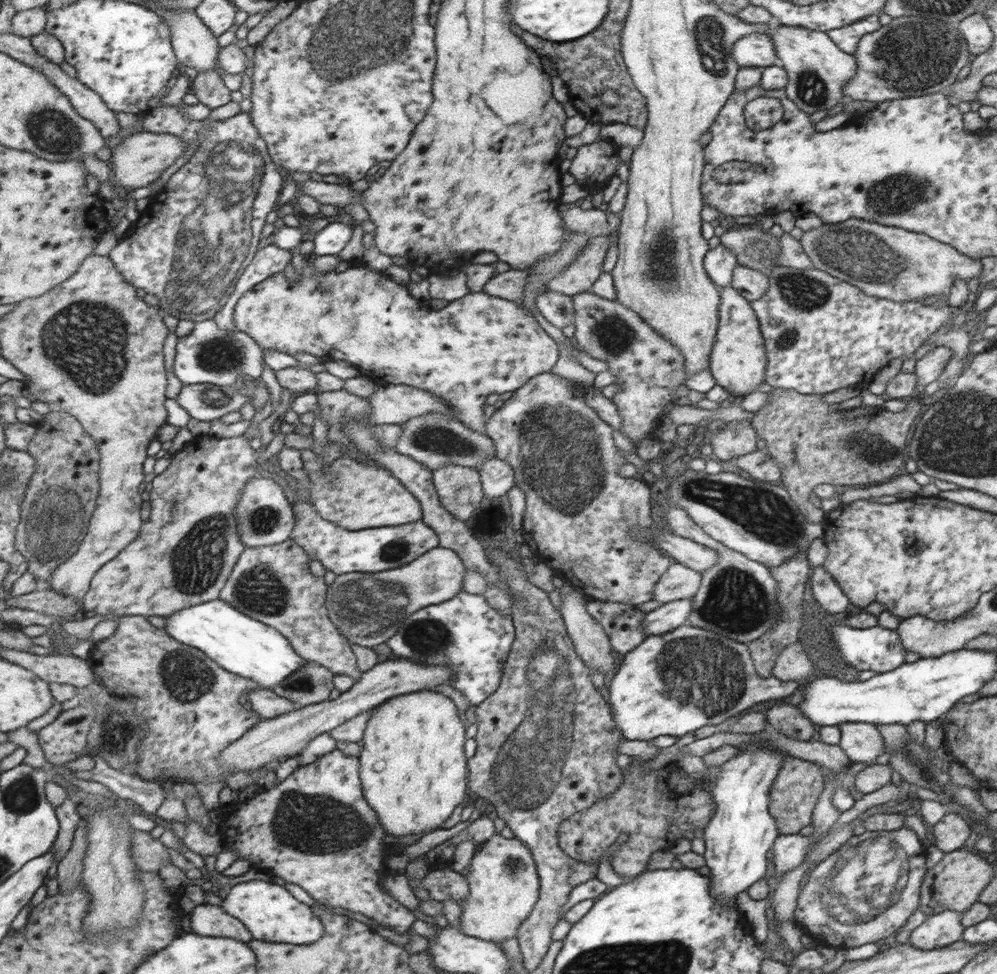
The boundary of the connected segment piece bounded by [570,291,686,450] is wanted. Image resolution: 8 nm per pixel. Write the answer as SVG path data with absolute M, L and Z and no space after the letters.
M589 291L573 295L570 299L577 329L572 341L581 352L607 362L607 371L617 377L614 383L617 385L617 392L610 398L610 401L615 404L622 419L622 434L634 444L634 450L636 450L636 444L653 428L657 428L661 410L665 402L669 402L669 392L685 384L685 358L682 357L681 350L678 350L674 343L658 334L658 331L655 331L649 323L643 322L630 307L623 306L622 303L611 299L599 298L599 295Z

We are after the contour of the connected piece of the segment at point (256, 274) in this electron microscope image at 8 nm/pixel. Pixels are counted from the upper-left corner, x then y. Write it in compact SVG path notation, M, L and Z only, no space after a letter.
M272 244L258 250L252 263L245 269L236 286L236 298L241 298L248 290L267 280L270 276L283 272L291 263L293 254L289 250L281 250Z

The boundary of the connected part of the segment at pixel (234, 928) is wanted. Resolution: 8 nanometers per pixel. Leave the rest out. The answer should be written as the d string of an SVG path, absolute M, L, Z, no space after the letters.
M199 905L189 914L192 929L195 933L209 937L237 938L241 942L250 943L254 934L235 916L220 905Z

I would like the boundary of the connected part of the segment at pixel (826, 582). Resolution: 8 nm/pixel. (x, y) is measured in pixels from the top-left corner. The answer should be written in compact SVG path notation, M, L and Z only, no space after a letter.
M815 567L813 573L810 574L811 596L815 605L822 608L827 614L835 614L835 612L844 612L843 608L849 604L847 598L843 596L845 592L841 592L837 588L837 584L831 580L831 575L822 567Z

